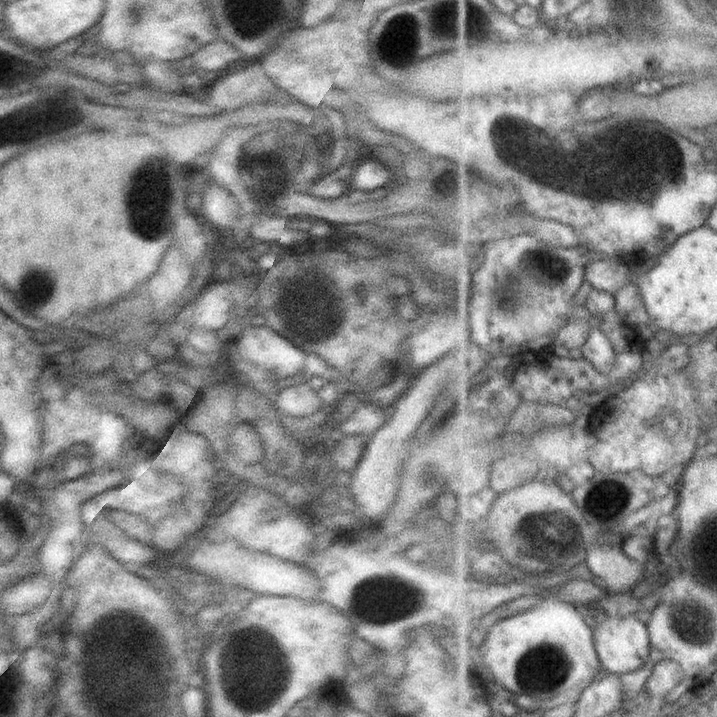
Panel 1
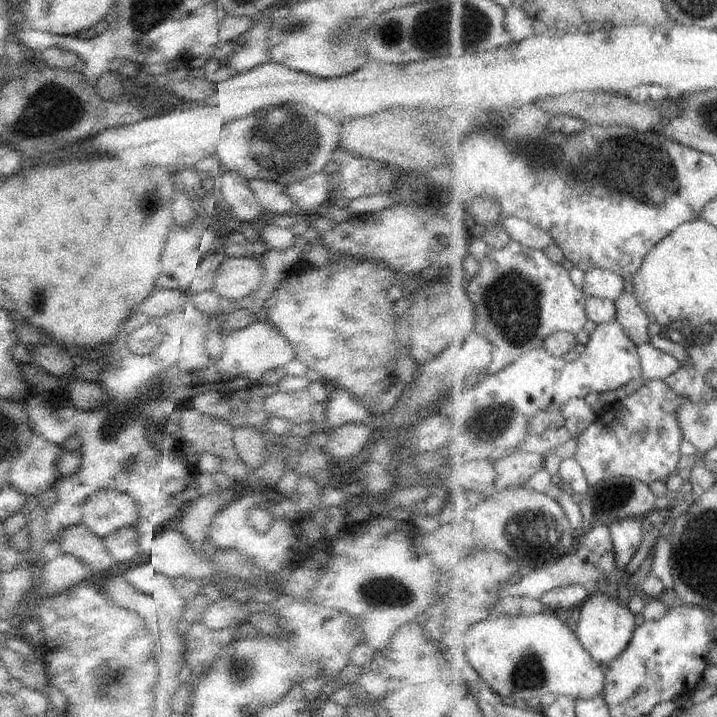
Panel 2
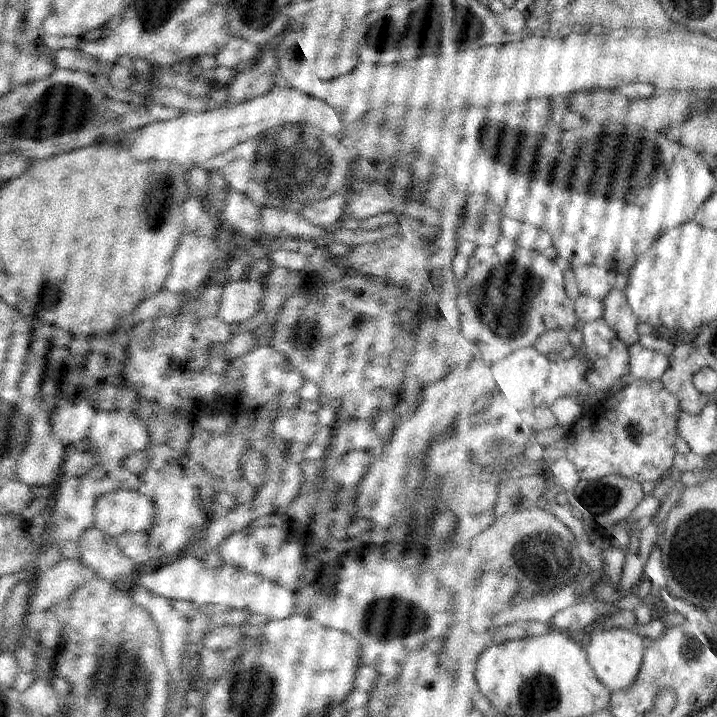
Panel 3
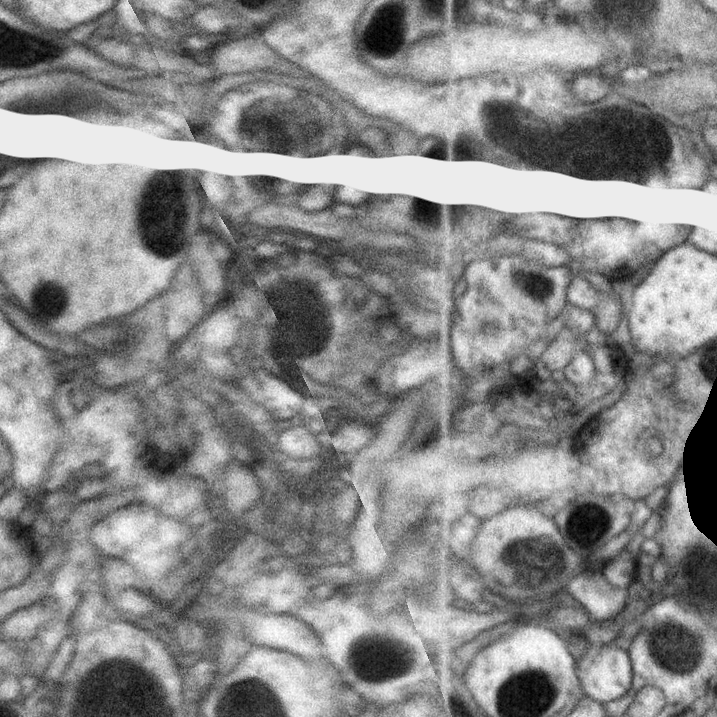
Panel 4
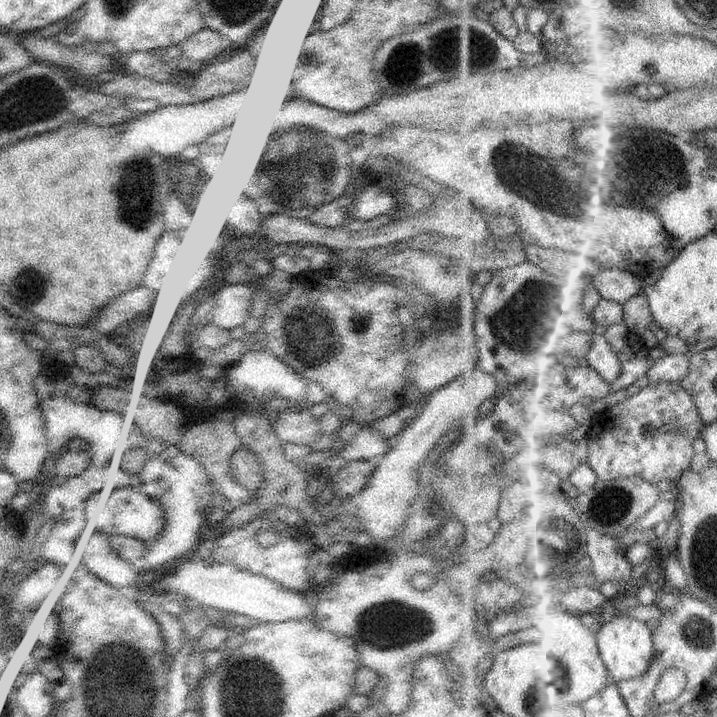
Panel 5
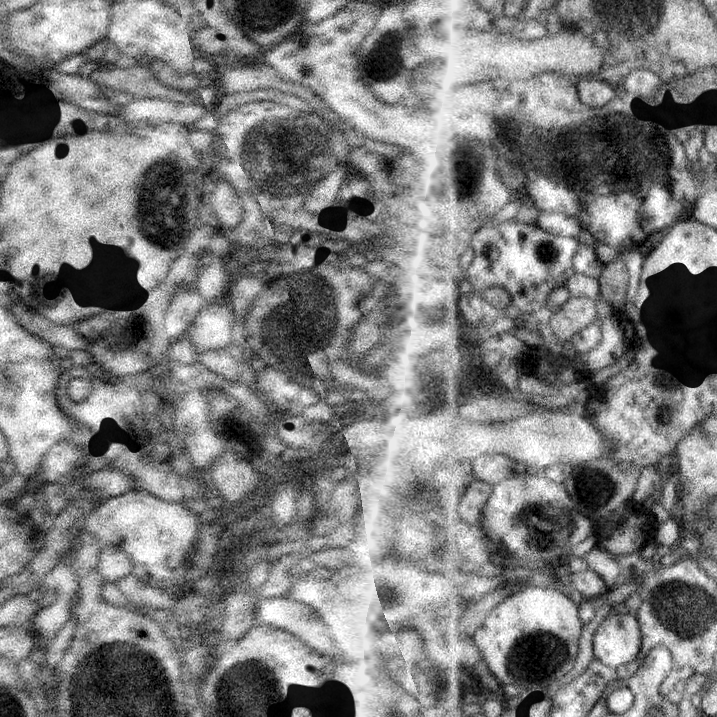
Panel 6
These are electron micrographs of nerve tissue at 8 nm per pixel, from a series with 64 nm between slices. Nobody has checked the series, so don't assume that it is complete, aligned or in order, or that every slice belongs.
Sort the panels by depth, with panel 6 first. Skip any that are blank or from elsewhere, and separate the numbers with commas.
6, 4, 1, 5, 3, 2

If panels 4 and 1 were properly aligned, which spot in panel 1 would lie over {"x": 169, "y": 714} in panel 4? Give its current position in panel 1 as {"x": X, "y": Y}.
{"x": 172, "y": 662}

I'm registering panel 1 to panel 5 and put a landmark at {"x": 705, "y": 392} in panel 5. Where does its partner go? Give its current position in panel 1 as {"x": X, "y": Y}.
{"x": 703, "y": 386}

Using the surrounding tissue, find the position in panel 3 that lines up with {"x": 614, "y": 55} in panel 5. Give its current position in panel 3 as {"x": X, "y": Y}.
{"x": 604, "y": 53}

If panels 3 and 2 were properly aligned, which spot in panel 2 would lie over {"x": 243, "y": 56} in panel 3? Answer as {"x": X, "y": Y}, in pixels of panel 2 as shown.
{"x": 236, "y": 33}

